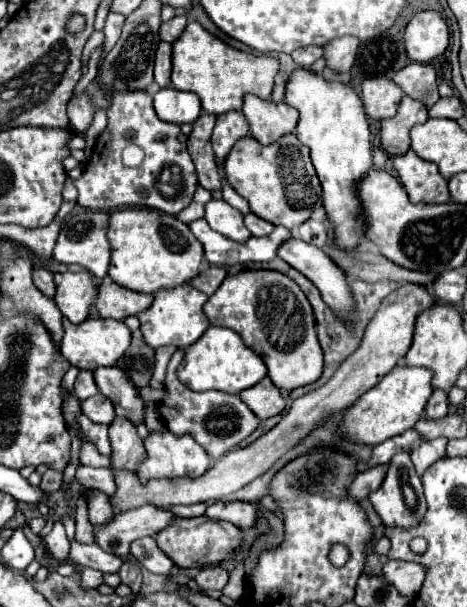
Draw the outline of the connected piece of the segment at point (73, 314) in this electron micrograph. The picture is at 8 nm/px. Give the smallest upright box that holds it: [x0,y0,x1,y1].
[54,272,96,324]

